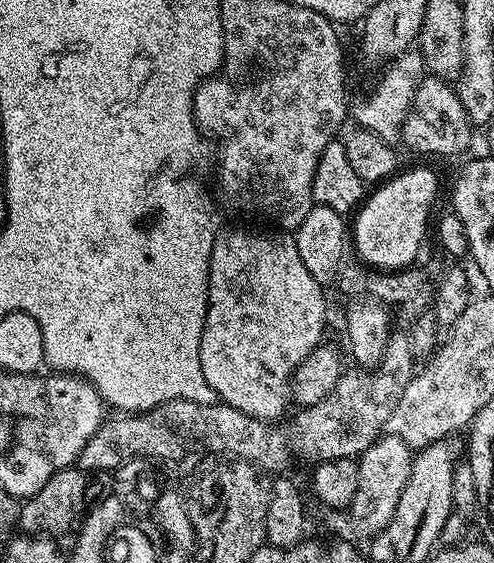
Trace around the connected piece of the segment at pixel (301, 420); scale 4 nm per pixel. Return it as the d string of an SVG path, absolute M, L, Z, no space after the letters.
M392 332L389 343L383 347L381 367L355 372L344 372L337 387L325 395L321 403L300 408L300 413L288 423L287 429L283 423L262 421L253 415L245 415L245 411L237 411L237 407L222 403L193 403L189 399L167 402L162 406L161 417L188 442L196 441L219 453L215 455L246 461L263 471L286 470L283 468L290 463L291 453L295 457L311 459L313 463L346 457L358 459L370 445L379 440L389 415L393 415L393 407L397 407L397 399L401 399L405 387L409 387L411 378L417 372L417 358L411 349L410 332Z

